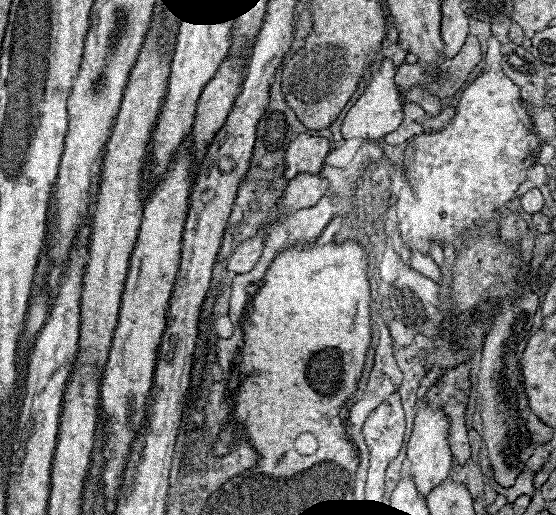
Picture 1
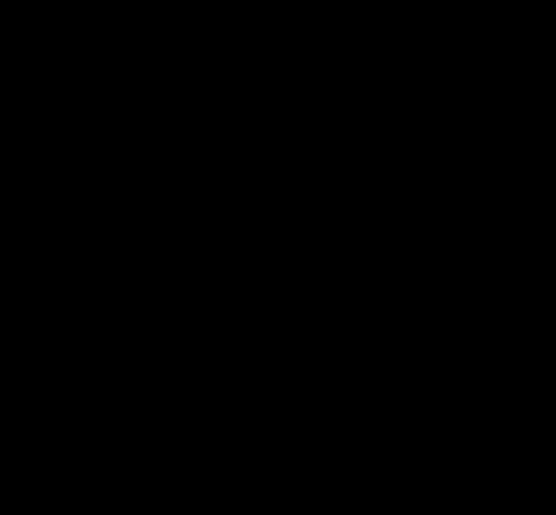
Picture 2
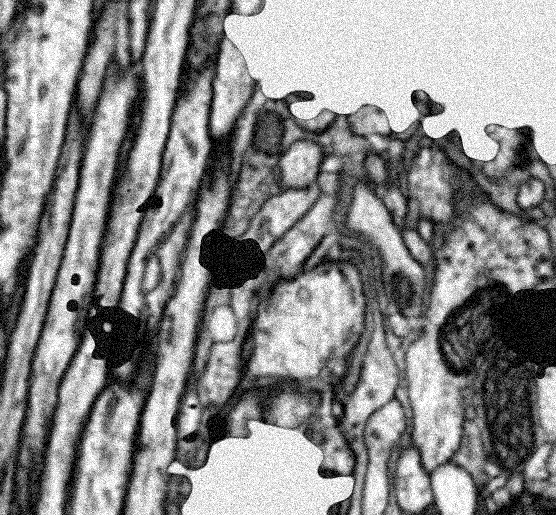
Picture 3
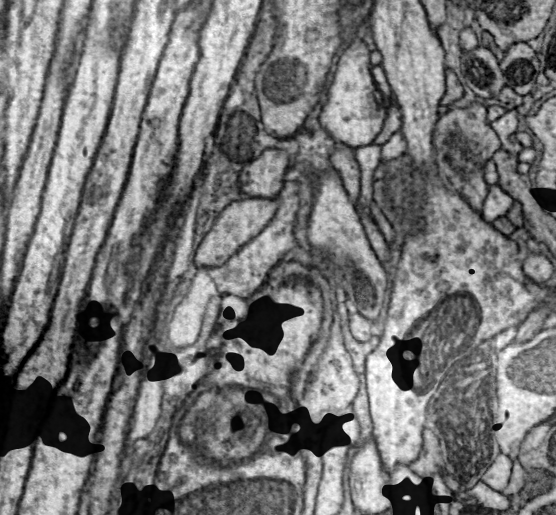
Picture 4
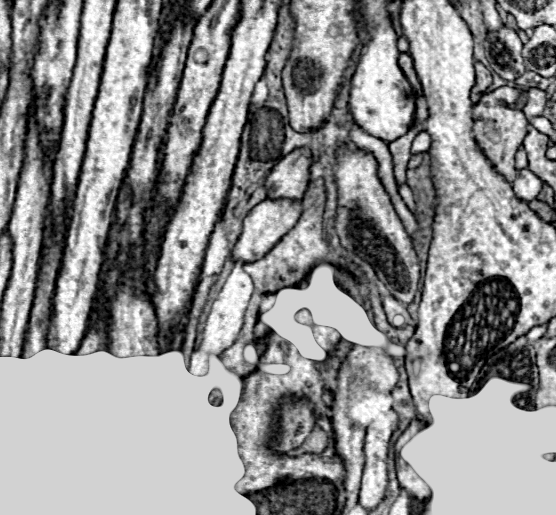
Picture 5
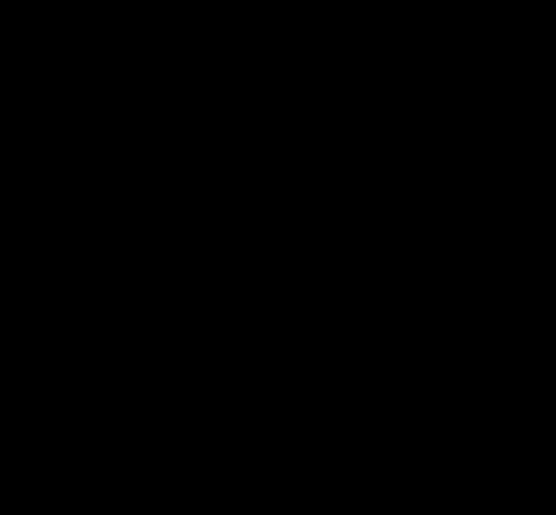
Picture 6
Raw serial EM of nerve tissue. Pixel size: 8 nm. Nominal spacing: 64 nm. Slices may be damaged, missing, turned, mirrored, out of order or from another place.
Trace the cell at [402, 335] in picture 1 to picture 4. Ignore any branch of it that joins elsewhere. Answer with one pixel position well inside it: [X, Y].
[360, 329]

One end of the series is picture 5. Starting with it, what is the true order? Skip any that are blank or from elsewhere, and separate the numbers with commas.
5, 4, 3, 1

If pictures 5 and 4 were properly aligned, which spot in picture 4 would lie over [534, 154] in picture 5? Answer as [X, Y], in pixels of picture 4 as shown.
[504, 170]

